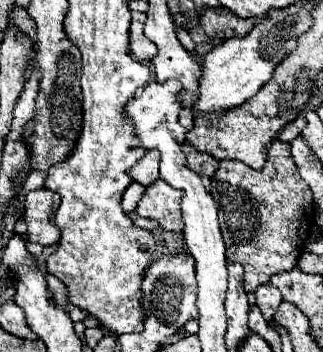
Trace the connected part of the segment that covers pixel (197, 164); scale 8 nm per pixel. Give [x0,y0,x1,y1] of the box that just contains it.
[186,143,218,177]

